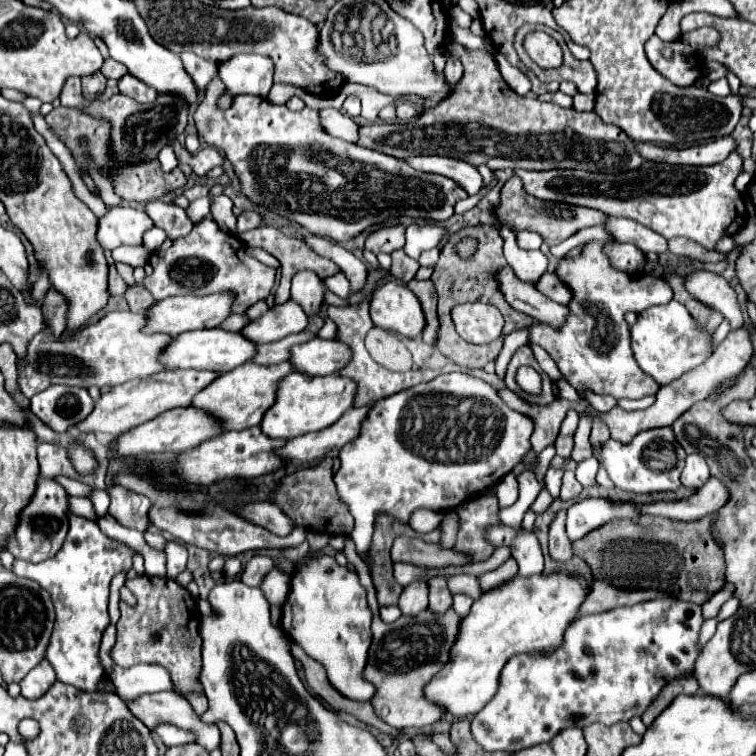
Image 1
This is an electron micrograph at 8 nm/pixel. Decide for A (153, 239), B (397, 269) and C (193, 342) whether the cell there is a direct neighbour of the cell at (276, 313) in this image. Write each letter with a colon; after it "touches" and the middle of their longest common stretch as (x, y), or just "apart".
A: apart
B: apart
C: touches (247, 338)

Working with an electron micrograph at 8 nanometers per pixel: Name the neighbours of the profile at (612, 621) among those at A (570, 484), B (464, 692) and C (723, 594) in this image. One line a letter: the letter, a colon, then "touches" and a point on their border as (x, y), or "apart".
A: apart
B: touches (522, 653)
C: touches (701, 612)

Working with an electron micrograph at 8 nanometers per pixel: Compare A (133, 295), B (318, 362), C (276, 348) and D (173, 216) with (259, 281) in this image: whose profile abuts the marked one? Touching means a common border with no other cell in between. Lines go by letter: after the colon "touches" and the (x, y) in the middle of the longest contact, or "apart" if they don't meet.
A: touches (148, 292)
B: apart
C: apart
D: touches (185, 234)

